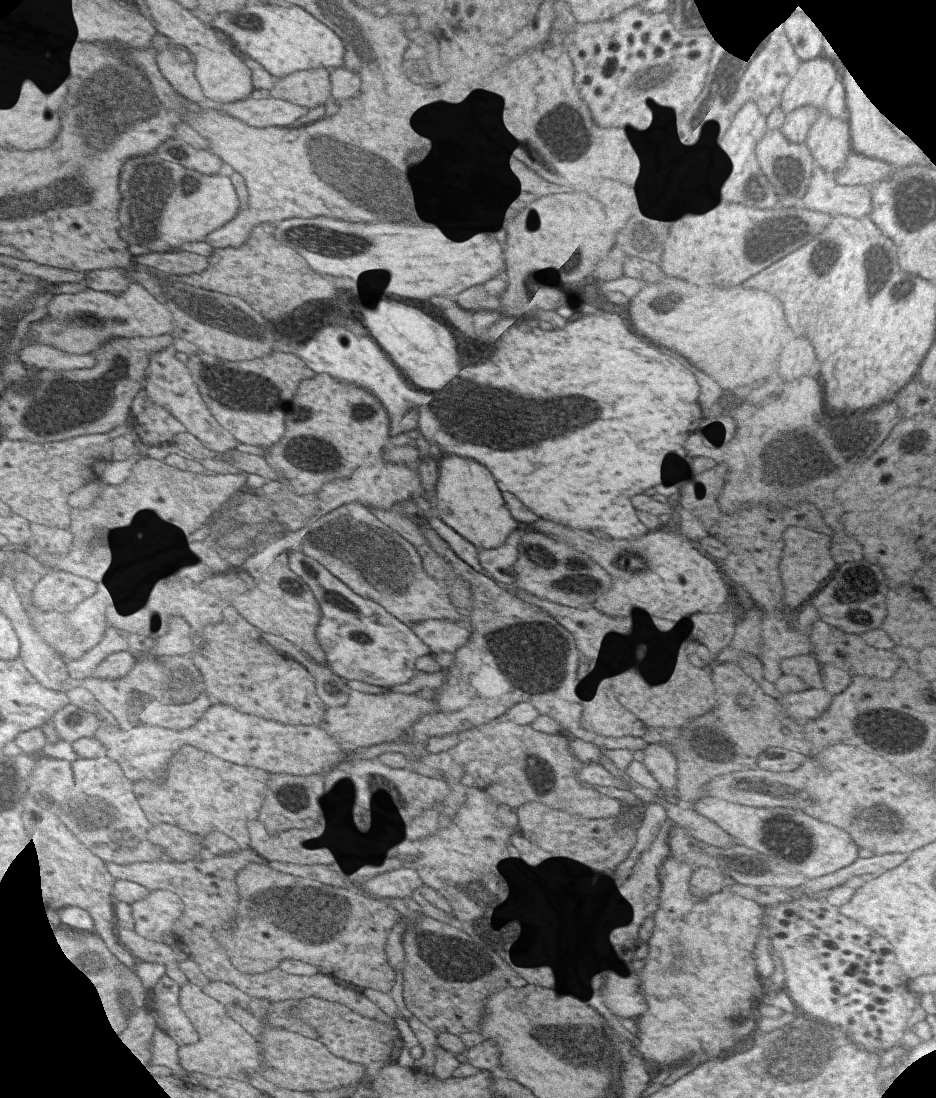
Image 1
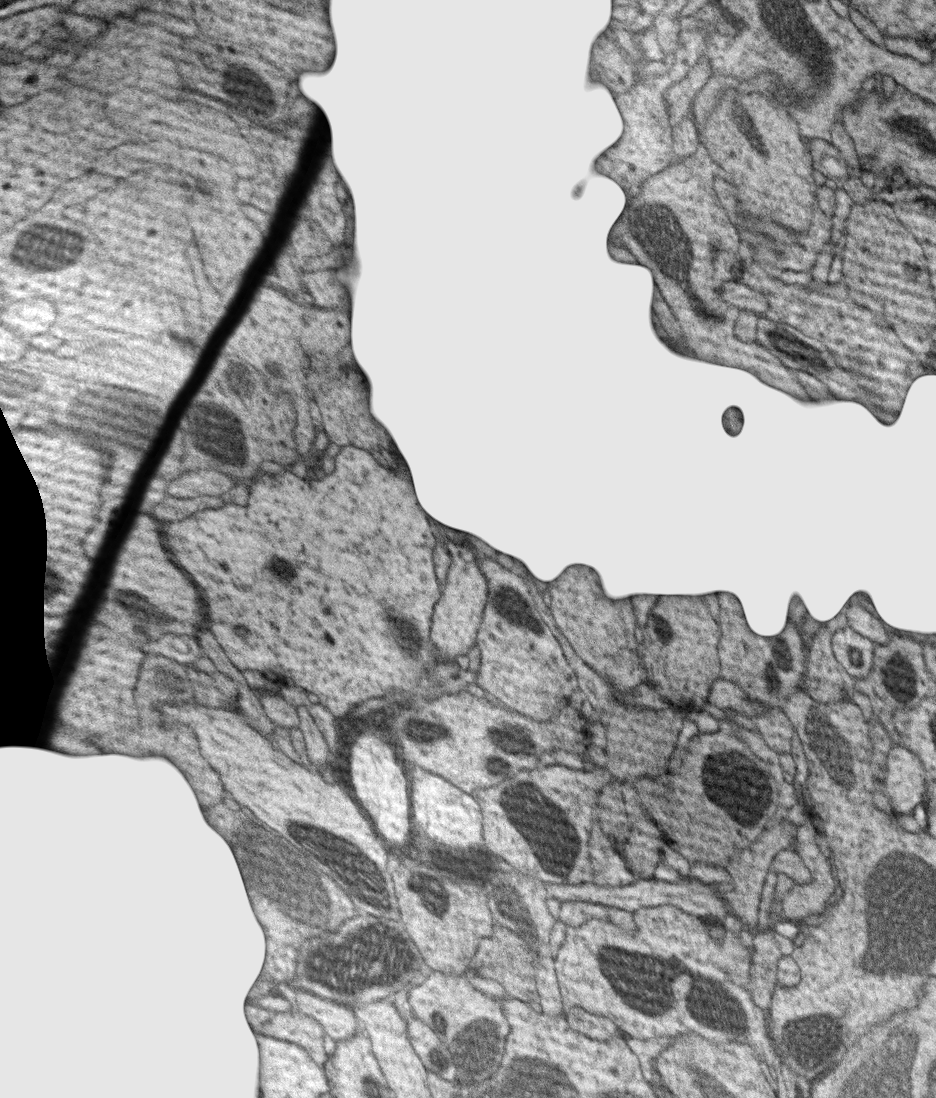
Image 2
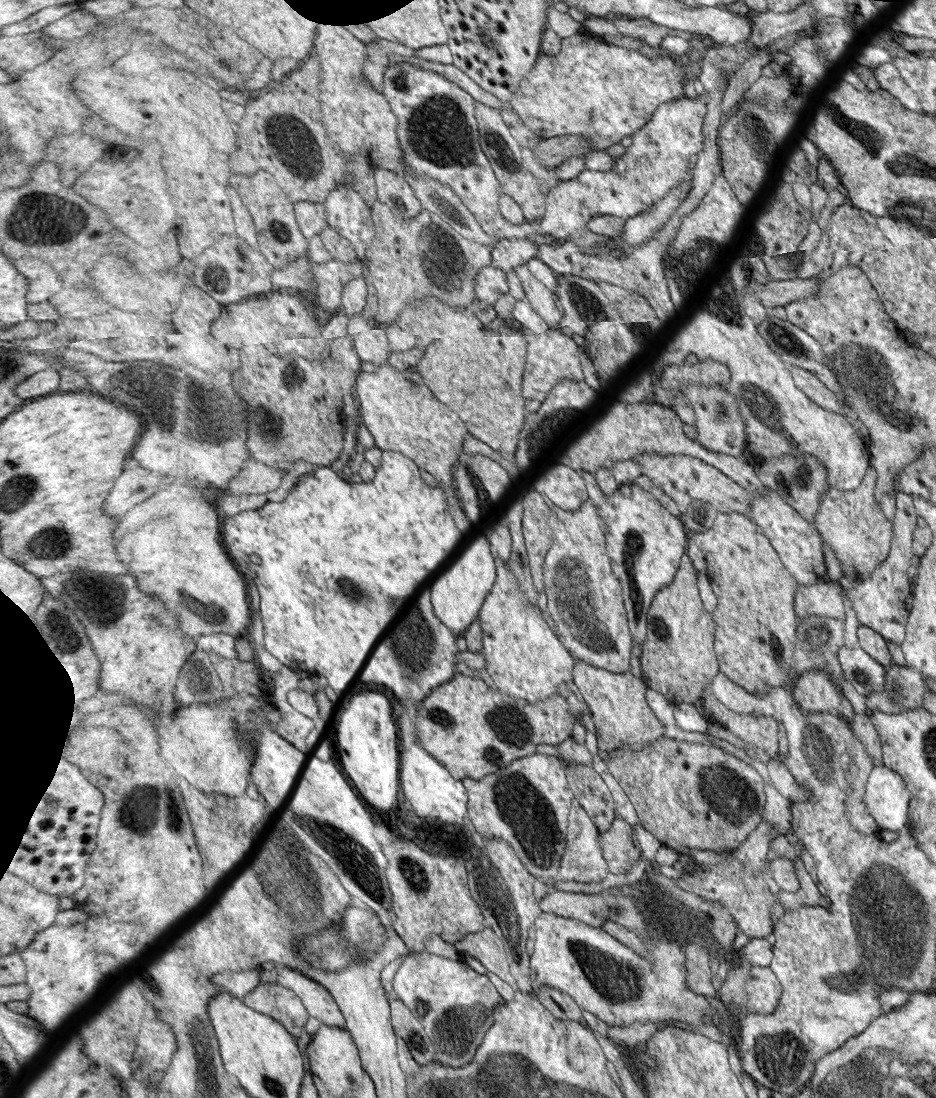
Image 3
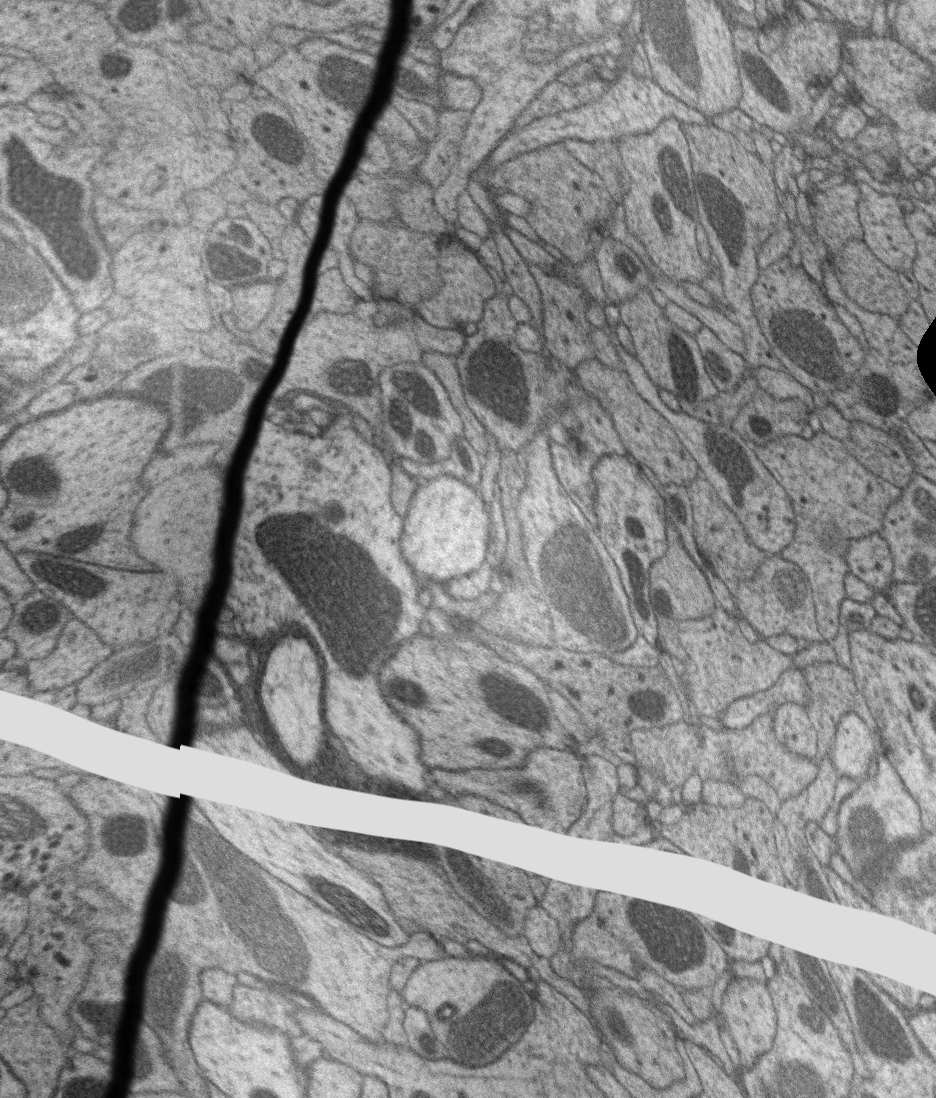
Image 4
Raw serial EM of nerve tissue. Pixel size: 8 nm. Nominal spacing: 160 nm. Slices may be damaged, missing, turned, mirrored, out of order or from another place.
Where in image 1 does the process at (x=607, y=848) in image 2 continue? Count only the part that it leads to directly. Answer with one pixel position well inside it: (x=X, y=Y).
(x=168, y=384)

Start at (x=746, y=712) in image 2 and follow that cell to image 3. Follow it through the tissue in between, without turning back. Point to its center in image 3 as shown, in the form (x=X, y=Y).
(x=889, y=904)

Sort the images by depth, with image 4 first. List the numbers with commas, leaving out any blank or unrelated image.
4, 1, 3, 2

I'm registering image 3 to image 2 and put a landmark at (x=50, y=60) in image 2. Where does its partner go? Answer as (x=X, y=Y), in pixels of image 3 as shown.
(x=55, y=34)

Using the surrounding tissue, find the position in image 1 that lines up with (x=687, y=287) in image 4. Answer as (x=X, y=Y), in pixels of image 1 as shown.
(x=446, y=865)

